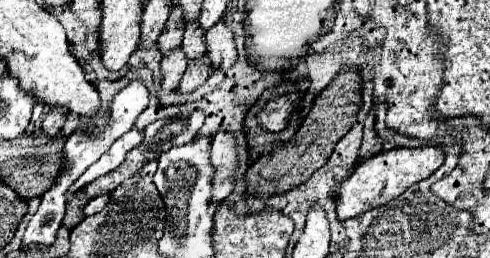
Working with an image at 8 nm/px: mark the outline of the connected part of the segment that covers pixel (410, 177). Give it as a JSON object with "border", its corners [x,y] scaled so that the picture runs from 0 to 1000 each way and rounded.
{"border":[[[861,566],[861,574],[804,574],[780,597],[767,597],[743,628],[735,628],[722,667],[686,713],[678,729],[682,783],[686,783],[686,829],[690,853],[710,853],[718,837],[731,837],[755,806],[771,806],[780,791],[792,791],[796,775],[812,767],[824,736],[853,713],[857,698],[873,690],[882,667],[890,667],[902,643],[902,581],[886,566]]]}

